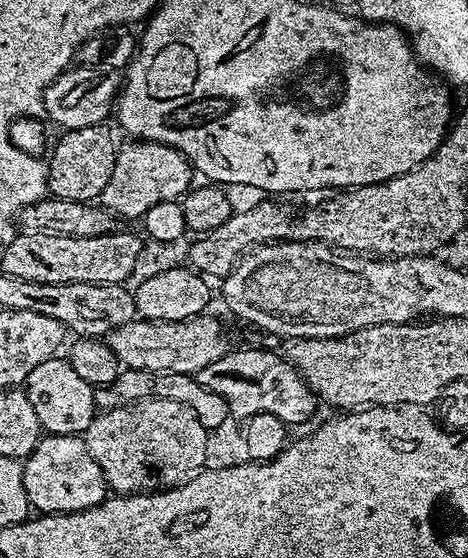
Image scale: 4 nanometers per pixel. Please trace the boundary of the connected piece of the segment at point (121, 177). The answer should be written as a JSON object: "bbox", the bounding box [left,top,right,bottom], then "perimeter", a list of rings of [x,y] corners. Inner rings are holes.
{"bbox":[102,140,194,219],"perimeter":[[[132,140],[122,146],[114,176],[102,198],[113,214],[139,219],[154,204],[171,202],[187,194],[194,182],[192,174],[194,167],[181,150],[162,142]]]}

